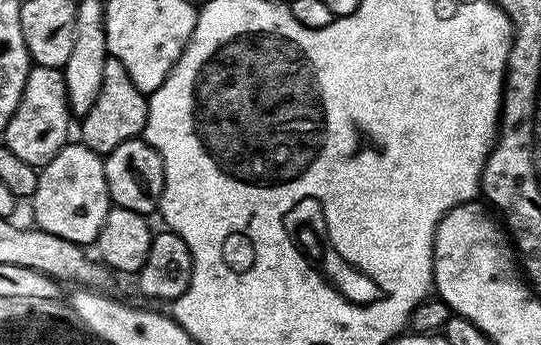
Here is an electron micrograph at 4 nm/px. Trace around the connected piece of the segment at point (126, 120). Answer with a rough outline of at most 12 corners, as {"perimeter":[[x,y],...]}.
{"perimeter":[[109,57],[79,142],[103,157],[137,138],[145,92]]}

